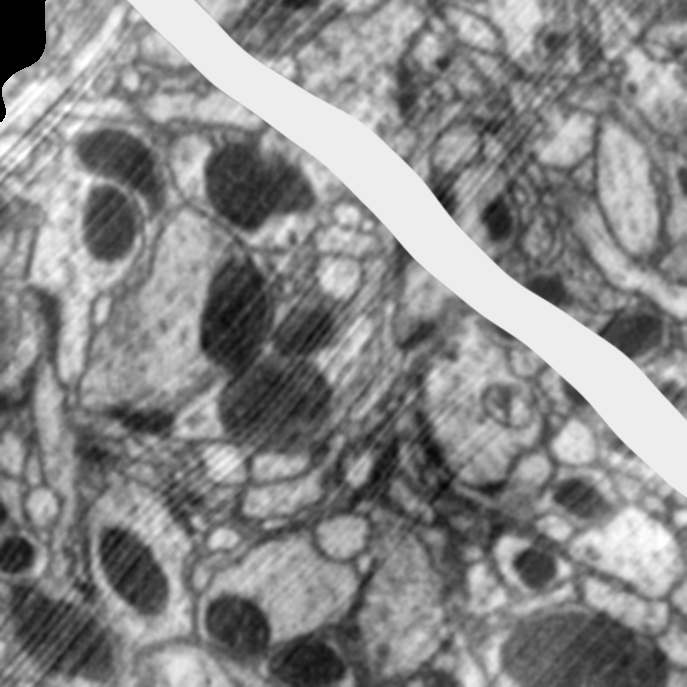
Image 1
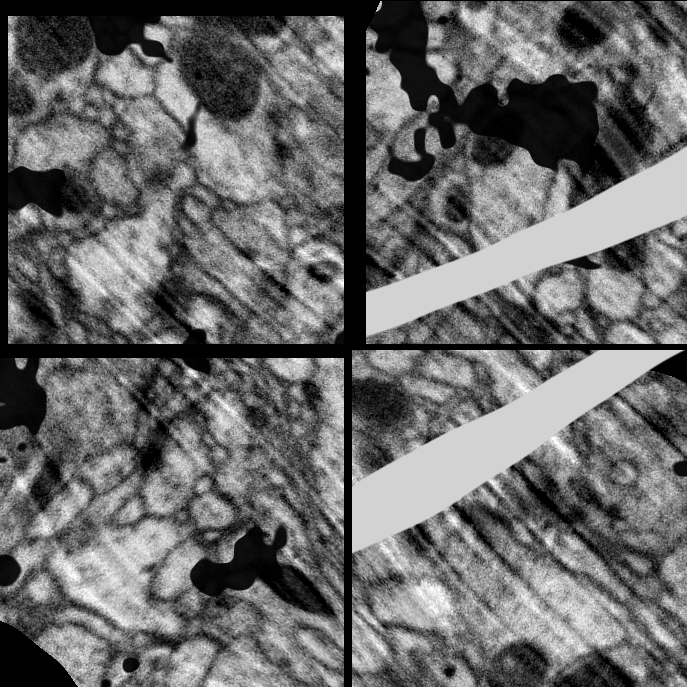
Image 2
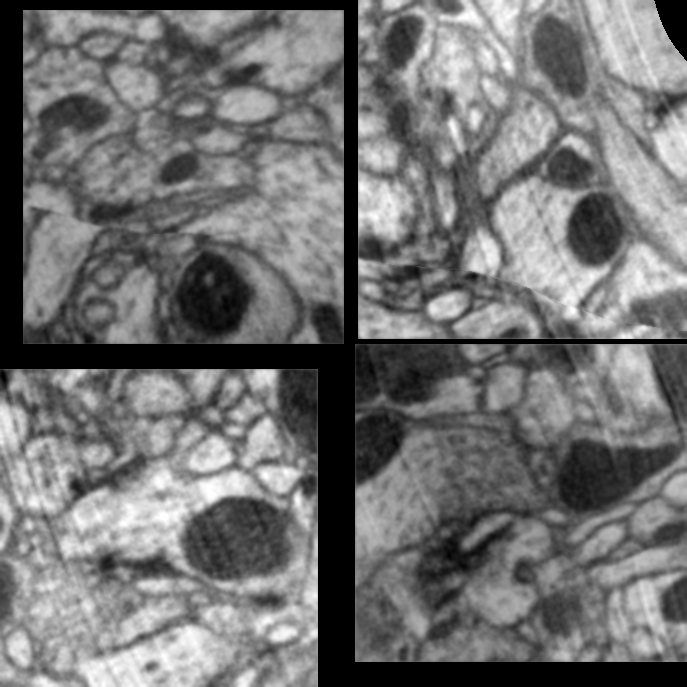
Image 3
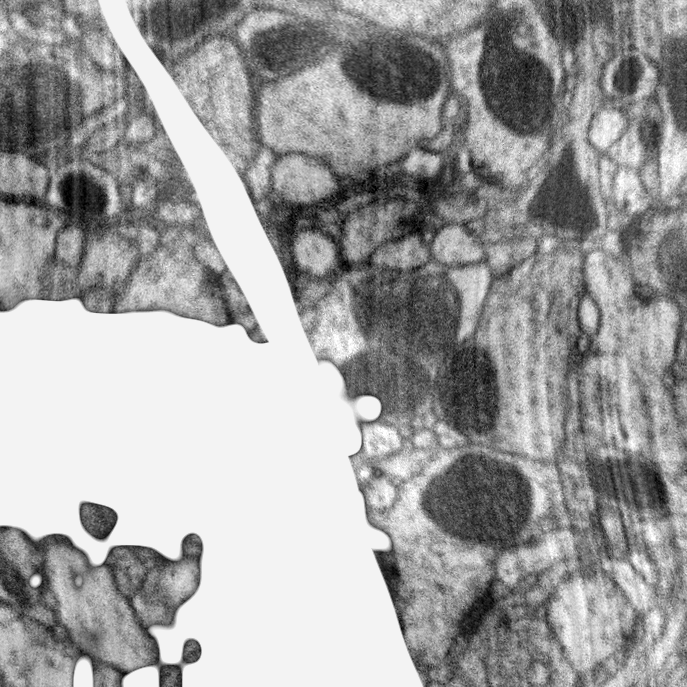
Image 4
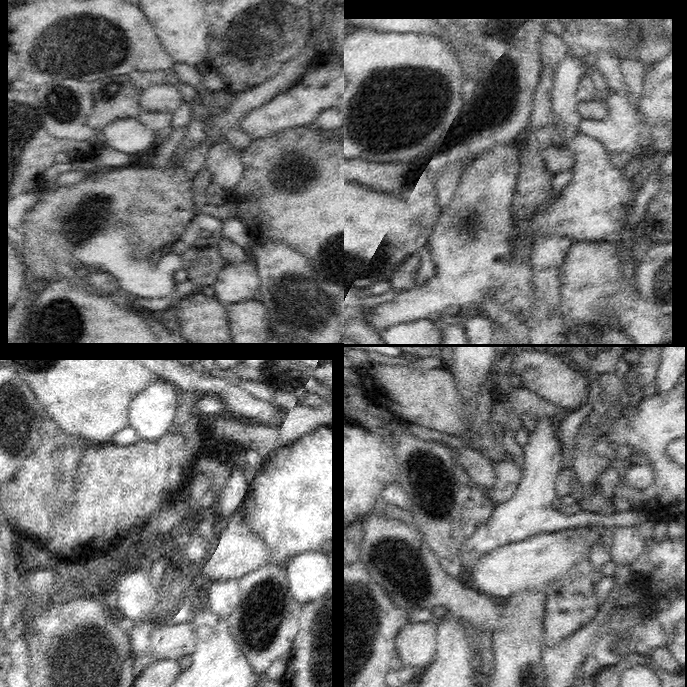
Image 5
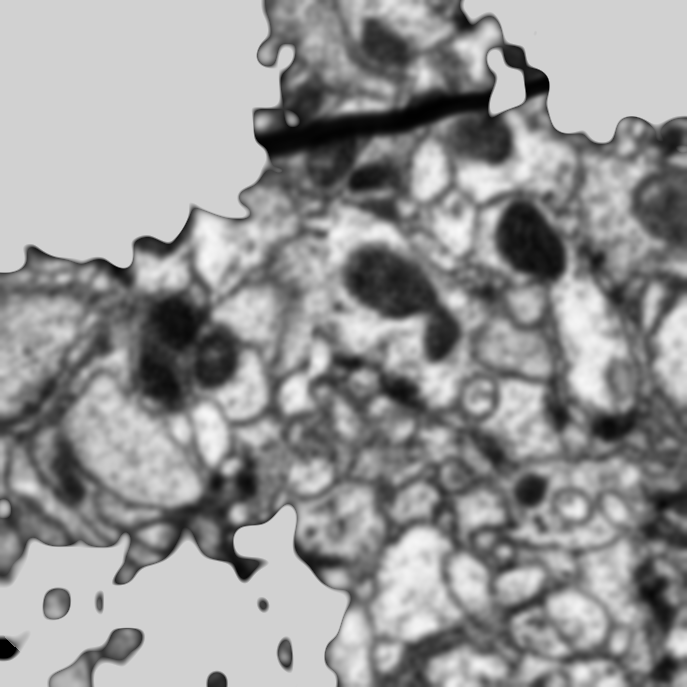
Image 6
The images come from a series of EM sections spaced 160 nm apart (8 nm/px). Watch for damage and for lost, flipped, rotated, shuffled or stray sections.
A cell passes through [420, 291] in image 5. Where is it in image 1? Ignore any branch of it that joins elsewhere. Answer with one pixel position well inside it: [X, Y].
[265, 191]

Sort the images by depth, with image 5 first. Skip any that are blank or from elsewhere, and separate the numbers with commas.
5, 1, 4, 3, 2, 6

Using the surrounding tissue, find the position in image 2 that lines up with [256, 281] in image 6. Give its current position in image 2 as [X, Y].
[414, 667]

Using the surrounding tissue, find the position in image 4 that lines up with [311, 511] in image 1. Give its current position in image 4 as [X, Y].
[346, 202]

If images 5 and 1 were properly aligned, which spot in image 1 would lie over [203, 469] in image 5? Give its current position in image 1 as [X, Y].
[414, 498]

